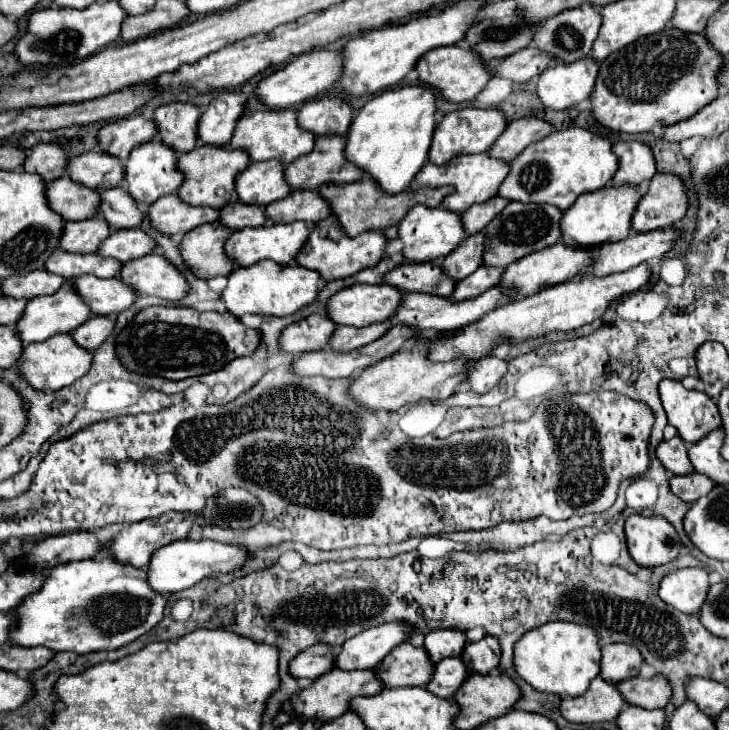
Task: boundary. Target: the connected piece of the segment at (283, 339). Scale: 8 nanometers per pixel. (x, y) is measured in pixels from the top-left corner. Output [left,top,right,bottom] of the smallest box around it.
[279,313,337,355]

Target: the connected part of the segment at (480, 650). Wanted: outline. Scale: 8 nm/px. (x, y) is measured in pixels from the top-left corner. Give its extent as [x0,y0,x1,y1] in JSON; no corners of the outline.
[461,635,501,675]

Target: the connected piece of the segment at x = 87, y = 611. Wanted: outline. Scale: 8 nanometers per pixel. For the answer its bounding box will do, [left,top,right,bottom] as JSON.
[9,555,167,653]

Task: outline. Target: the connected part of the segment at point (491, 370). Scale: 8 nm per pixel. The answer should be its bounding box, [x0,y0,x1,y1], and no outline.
[465,355,507,395]

